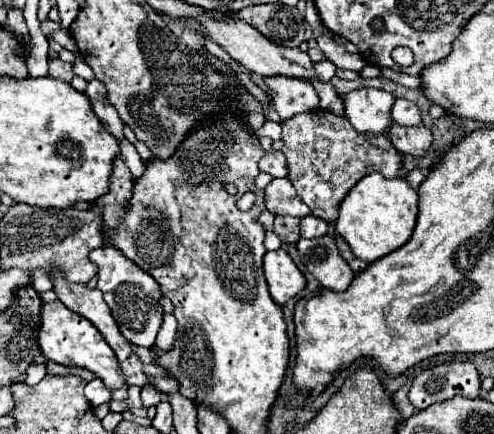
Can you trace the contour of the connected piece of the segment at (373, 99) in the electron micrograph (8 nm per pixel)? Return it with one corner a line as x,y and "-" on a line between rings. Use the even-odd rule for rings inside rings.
360,88
348,92
344,96
346,118
360,134
388,134
394,120
392,120
392,102
394,96
376,90
376,88

